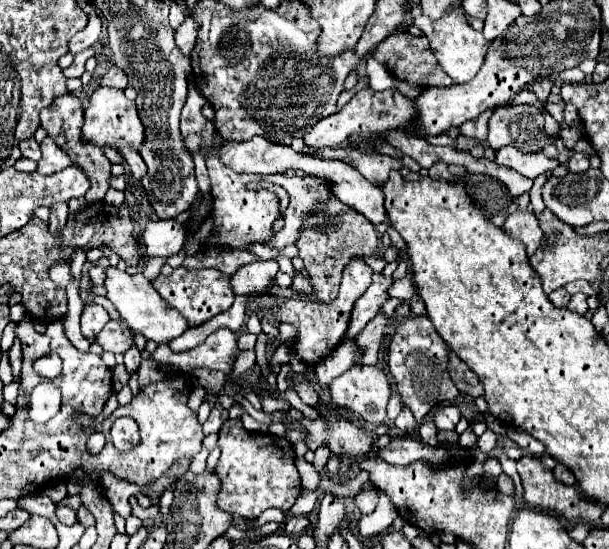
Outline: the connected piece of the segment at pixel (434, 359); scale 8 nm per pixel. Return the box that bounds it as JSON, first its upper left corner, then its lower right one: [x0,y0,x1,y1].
[389,316,459,422]

